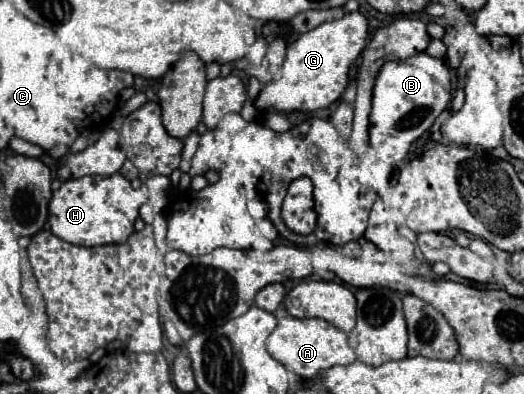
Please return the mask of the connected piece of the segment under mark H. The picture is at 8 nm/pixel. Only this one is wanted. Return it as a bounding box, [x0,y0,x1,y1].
[48,175,148,247]

